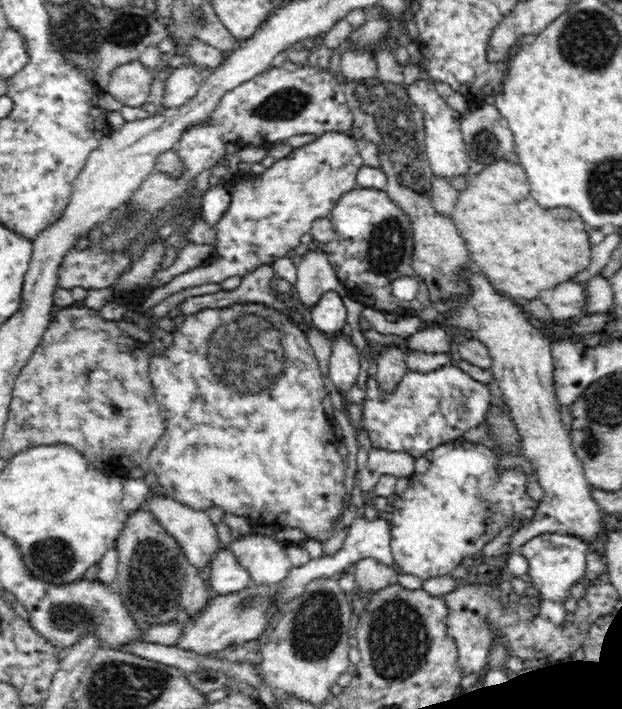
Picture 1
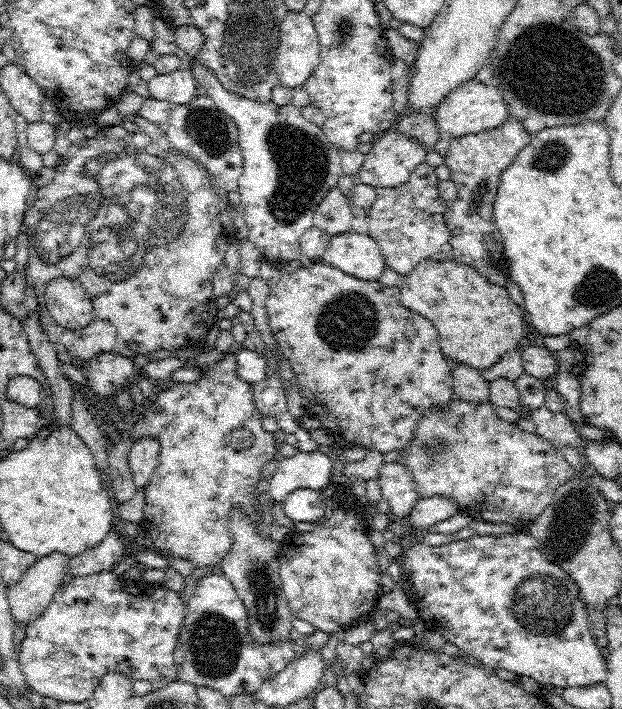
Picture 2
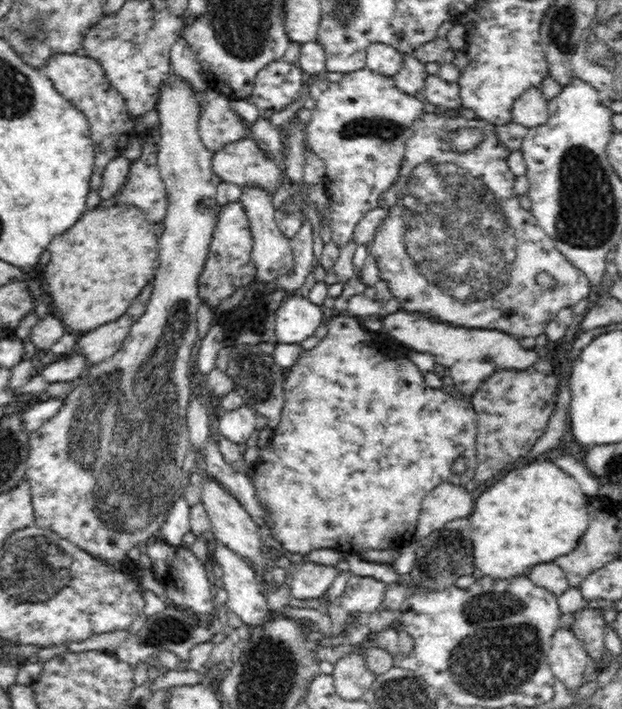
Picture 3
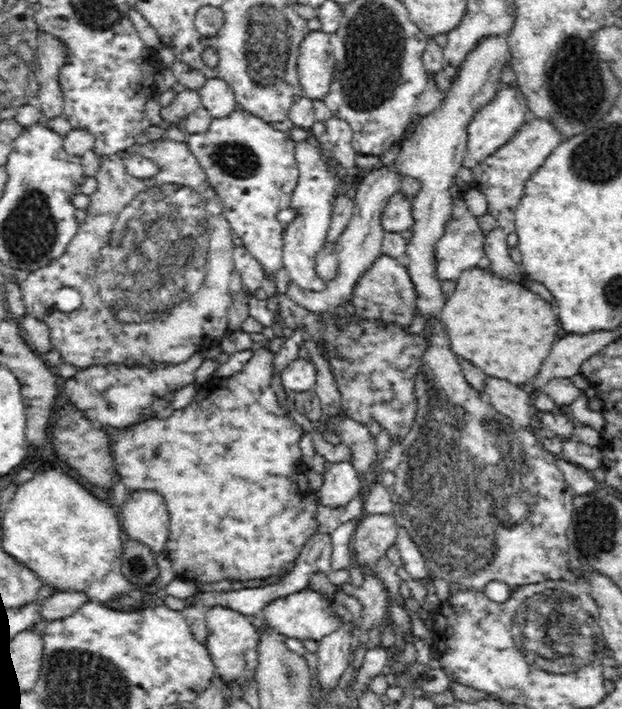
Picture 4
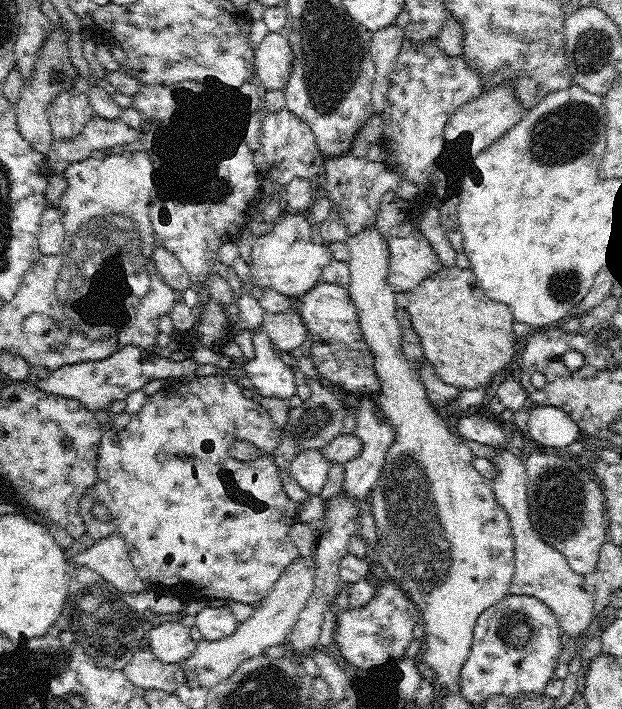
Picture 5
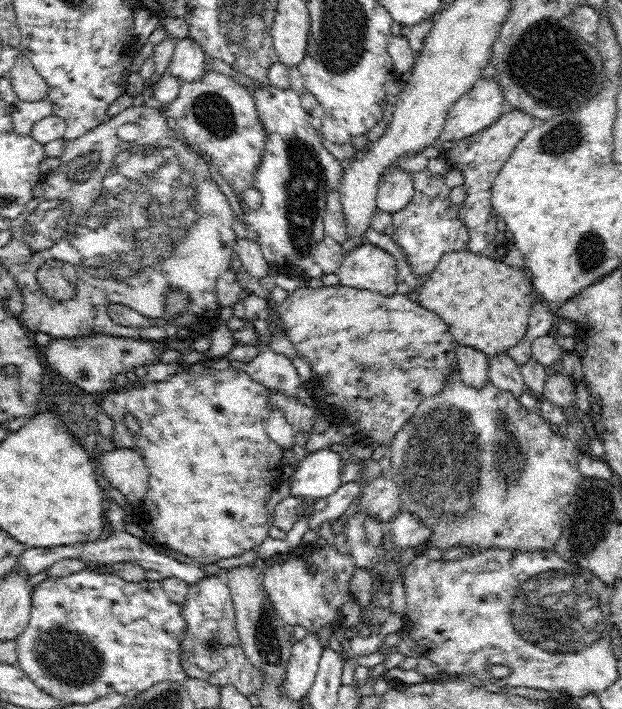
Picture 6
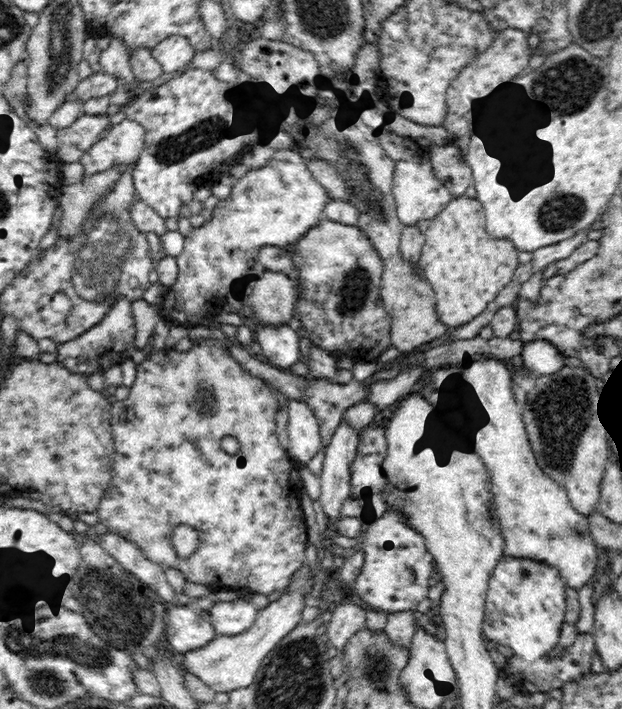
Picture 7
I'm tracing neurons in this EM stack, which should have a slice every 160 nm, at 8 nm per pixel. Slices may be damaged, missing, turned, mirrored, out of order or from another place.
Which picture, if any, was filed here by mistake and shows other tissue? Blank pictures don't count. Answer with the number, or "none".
none

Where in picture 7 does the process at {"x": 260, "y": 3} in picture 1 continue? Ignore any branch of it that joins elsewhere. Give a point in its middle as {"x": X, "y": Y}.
{"x": 175, "y": 52}

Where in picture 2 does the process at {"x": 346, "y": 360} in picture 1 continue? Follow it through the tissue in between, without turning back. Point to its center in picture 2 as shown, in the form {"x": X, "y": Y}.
{"x": 310, "y": 470}

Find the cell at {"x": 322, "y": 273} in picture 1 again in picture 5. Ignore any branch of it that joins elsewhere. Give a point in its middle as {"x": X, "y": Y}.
{"x": 286, "y": 330}

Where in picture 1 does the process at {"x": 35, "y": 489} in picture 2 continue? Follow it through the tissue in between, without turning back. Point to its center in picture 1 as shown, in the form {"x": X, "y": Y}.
{"x": 63, "y": 516}

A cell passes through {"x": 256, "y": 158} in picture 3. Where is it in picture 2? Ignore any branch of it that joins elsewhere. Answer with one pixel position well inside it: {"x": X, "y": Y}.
{"x": 394, "y": 156}

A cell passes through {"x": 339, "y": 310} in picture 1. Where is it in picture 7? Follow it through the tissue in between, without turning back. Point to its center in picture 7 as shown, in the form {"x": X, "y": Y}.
{"x": 279, "y": 344}

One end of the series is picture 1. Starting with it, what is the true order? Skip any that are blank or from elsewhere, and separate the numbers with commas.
1, 7, 5, 3, 4, 6, 2

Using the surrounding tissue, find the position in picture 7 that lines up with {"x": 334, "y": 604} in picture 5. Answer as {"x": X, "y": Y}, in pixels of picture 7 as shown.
{"x": 343, "y": 565}

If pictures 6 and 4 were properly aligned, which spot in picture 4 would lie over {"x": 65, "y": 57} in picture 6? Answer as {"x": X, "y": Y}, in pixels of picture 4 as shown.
{"x": 84, "y": 74}

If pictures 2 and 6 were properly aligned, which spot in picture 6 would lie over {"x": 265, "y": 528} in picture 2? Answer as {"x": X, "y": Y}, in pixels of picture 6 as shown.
{"x": 259, "y": 534}

